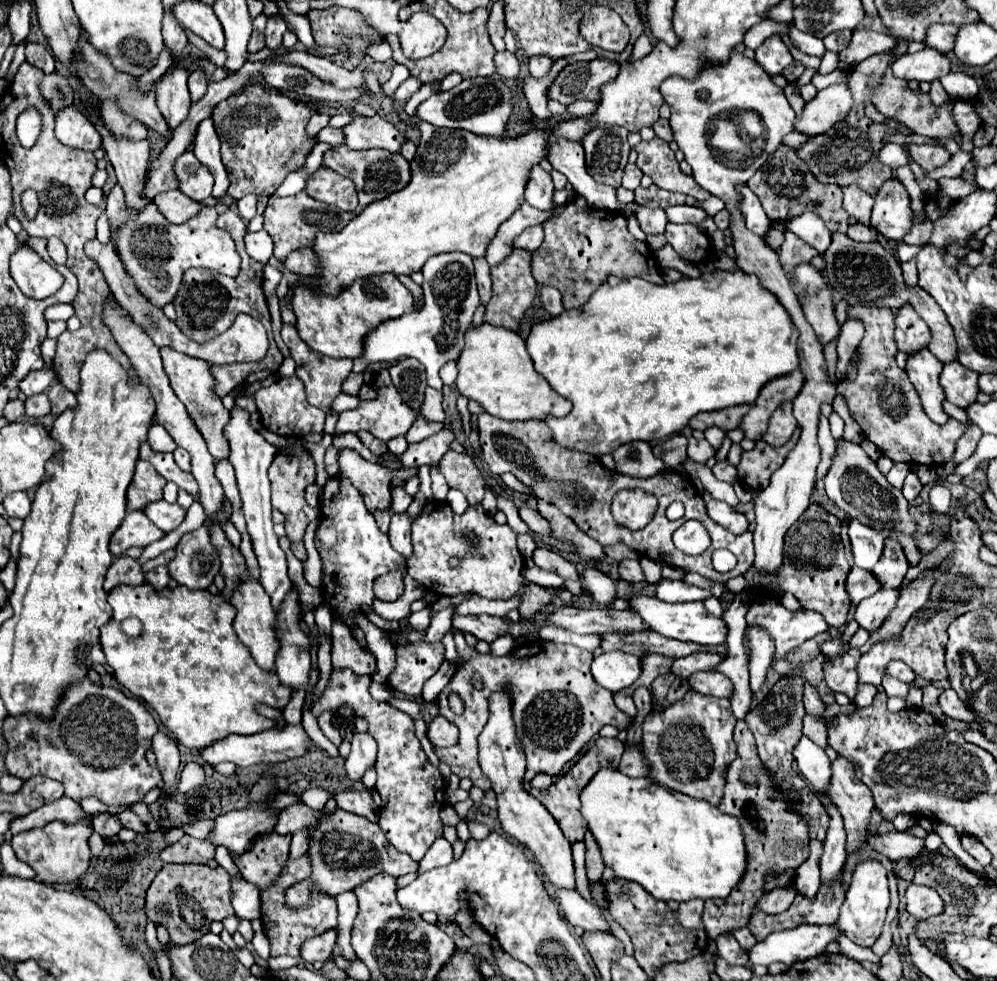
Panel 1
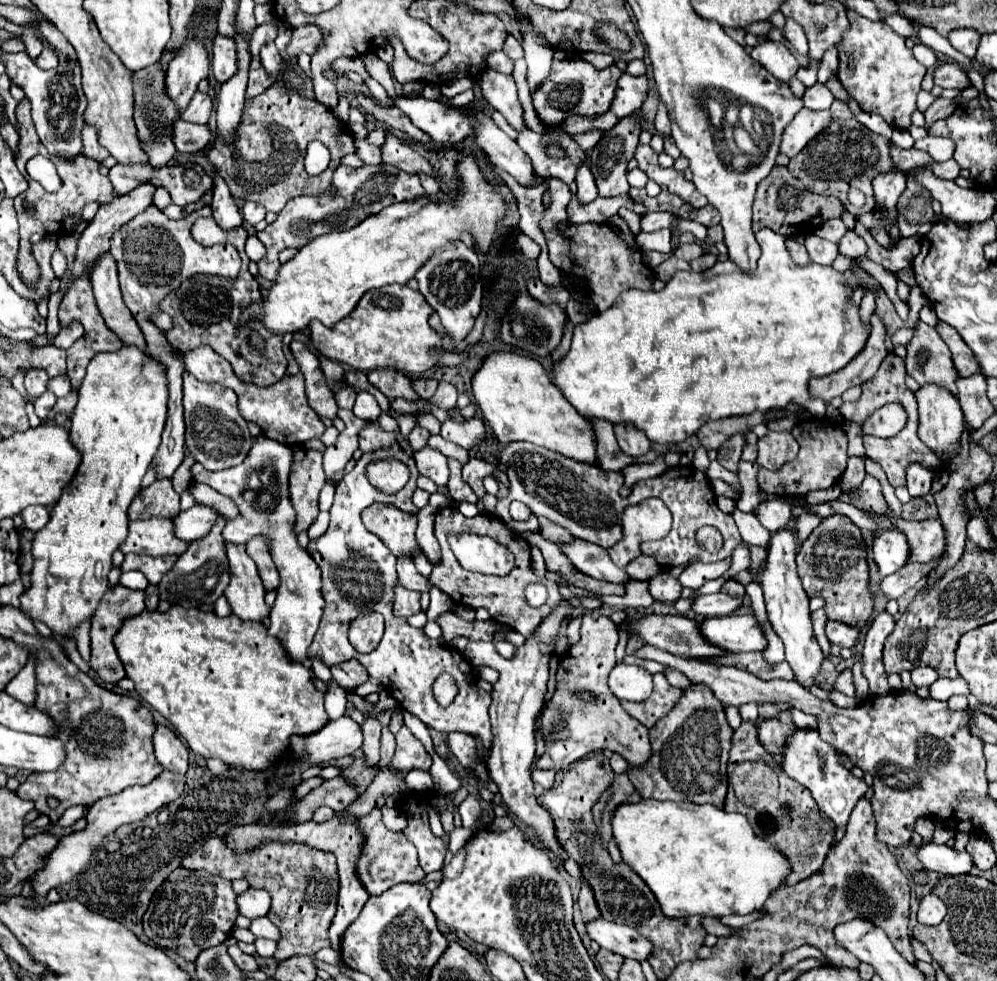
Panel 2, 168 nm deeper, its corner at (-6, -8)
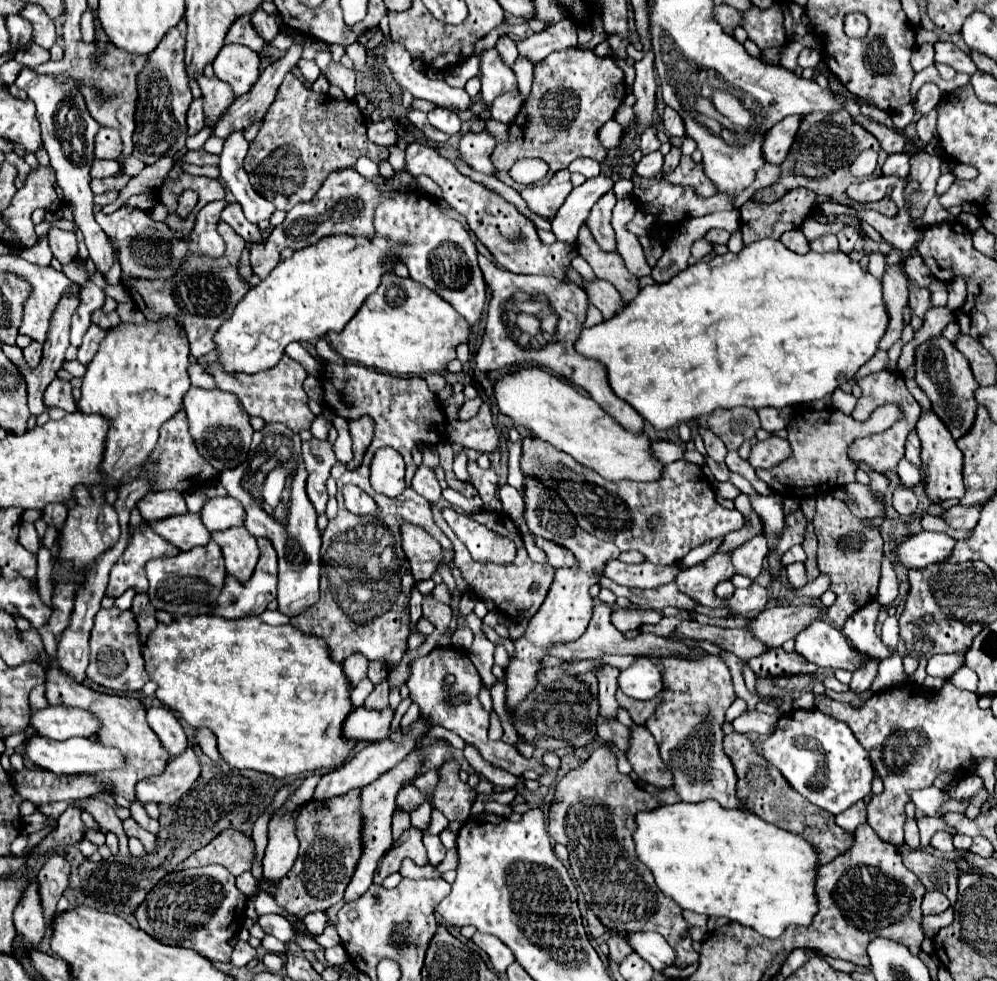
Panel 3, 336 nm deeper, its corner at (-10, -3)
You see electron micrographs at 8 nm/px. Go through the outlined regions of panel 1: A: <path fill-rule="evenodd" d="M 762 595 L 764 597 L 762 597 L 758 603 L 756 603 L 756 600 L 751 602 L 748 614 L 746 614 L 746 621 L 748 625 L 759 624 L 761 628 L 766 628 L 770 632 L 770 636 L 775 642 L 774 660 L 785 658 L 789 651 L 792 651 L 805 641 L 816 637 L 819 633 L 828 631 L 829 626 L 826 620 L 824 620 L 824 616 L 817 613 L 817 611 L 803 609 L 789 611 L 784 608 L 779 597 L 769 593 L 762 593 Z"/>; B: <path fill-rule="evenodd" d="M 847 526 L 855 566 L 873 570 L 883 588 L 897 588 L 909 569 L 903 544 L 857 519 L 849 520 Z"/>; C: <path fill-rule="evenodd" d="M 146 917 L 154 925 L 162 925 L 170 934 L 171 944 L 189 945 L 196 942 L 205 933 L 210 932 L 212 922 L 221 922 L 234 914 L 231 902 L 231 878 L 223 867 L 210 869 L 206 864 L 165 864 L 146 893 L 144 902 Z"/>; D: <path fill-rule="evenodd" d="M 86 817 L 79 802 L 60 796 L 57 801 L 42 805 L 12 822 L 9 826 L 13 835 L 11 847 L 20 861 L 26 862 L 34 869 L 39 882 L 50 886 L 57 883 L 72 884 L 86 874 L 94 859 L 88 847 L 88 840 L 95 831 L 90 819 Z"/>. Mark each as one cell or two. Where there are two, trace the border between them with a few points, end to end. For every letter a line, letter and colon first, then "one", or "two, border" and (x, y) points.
A: one
B: two, border (887, 538), (880, 554), (873, 569)
C: one
D: two, border (86, 818), (71, 823), (56, 819), (42, 826), (23, 830), (13, 835)

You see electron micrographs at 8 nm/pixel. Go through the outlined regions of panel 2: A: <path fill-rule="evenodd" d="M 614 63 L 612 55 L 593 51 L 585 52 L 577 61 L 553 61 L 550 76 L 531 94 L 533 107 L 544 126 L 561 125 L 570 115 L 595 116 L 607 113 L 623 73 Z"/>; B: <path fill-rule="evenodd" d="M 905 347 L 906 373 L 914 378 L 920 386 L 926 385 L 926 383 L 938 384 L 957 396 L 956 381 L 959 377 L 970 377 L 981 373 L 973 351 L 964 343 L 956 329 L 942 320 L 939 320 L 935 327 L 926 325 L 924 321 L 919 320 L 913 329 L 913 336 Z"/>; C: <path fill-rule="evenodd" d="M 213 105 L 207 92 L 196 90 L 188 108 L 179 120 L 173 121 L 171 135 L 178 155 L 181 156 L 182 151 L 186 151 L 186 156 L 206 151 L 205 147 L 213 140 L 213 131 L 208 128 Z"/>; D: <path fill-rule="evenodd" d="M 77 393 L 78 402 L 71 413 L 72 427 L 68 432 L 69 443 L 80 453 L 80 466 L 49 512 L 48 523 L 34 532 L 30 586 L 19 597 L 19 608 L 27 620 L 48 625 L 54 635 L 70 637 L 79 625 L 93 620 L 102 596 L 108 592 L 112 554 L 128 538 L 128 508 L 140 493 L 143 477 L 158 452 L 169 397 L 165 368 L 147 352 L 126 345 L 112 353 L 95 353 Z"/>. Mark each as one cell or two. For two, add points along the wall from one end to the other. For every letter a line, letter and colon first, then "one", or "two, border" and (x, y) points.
A: two, border (583, 56), (600, 70), (613, 64)
B: two, border (935, 327), (935, 330), (949, 350), (954, 370), (959, 376)
C: two, border (179, 120), (193, 122), (207, 124)
D: one

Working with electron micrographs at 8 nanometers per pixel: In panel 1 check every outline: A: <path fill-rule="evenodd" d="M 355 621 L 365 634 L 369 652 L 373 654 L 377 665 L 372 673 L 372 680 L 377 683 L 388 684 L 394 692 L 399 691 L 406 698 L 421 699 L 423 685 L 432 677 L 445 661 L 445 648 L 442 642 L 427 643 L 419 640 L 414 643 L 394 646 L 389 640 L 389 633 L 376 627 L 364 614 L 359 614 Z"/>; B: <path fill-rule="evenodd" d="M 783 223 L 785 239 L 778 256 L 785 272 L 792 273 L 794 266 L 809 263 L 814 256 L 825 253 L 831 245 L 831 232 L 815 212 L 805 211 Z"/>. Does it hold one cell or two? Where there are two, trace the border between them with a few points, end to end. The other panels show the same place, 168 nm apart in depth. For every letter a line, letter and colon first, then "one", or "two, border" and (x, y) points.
A: two, border (395, 646), (394, 668), (386, 679), (387, 683)
B: two, border (786, 230), (793, 232), (801, 240), (807, 242), (818, 253)

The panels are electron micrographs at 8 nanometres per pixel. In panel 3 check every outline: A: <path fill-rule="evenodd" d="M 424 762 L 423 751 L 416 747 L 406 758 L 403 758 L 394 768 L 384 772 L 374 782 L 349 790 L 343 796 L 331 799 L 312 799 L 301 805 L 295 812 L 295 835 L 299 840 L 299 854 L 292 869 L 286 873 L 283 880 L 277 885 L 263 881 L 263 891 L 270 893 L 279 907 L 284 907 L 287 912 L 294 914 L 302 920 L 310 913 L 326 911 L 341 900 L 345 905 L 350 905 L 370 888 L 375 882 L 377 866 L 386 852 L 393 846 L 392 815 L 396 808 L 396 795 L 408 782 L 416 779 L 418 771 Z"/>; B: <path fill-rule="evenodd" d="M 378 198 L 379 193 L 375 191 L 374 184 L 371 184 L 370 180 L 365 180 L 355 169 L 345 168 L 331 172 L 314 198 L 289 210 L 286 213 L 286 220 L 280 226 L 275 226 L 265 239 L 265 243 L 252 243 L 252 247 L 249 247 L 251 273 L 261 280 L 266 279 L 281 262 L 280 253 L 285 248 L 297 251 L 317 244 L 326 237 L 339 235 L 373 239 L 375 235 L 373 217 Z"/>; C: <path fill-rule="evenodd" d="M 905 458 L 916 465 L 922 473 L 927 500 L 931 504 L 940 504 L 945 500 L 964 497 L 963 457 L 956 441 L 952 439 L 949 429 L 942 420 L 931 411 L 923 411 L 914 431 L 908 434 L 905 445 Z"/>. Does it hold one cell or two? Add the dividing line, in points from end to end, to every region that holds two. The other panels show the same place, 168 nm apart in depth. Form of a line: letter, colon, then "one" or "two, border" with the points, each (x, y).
A: two, border (363, 788), (360, 793), (363, 833), (361, 856), (345, 887), (343, 899)
B: one
C: two, border (915, 428), (920, 443), (920, 469)

